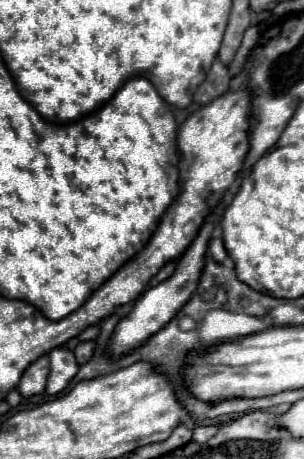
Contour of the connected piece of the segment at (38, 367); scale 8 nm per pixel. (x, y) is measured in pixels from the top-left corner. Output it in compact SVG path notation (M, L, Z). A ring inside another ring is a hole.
M43 355L43 357L39 357L35 363L31 363L25 369L25 373L23 373L23 377L21 377L19 385L17 385L19 393L23 397L31 397L31 395L43 393L47 375L49 375L49 357Z

